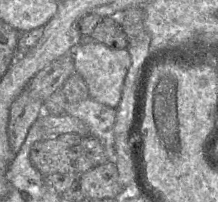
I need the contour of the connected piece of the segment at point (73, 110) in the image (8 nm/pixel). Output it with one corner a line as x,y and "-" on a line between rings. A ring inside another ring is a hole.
88,97
80,102
66,104
65,114
82,120
88,126
90,135
97,137
103,143
109,160
113,160
116,108

